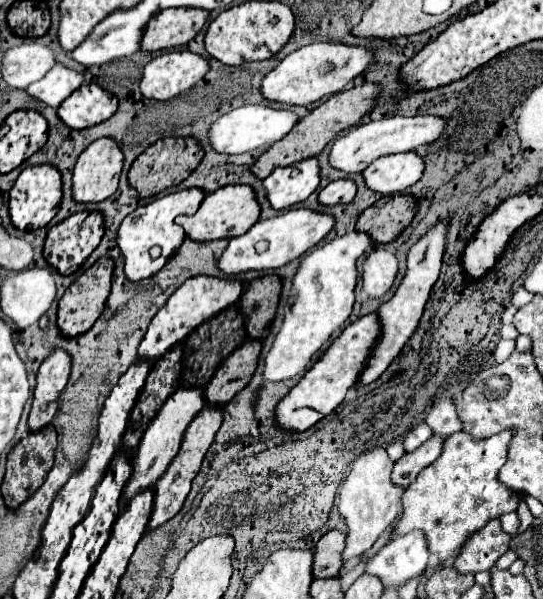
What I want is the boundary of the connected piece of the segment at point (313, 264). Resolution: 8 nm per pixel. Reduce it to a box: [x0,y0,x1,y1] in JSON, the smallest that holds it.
[264,231,372,381]

